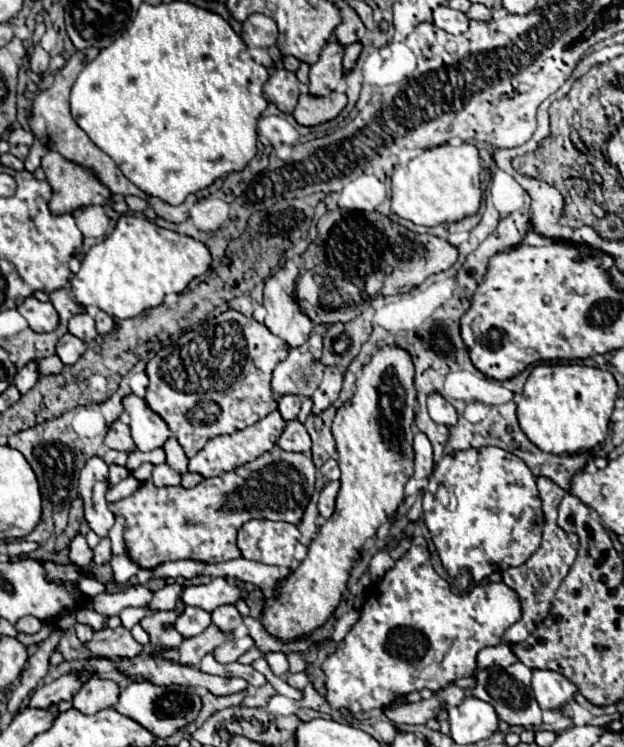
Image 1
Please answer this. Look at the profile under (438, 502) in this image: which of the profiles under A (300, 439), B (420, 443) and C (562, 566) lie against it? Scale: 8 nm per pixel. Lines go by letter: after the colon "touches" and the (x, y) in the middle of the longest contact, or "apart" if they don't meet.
A: apart
B: touches (432, 471)
C: touches (541, 531)

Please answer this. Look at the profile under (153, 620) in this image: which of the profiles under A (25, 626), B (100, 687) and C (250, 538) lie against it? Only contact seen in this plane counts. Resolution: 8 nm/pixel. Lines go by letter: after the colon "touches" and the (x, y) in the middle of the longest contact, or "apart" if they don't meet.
A: apart
B: apart
C: apart

